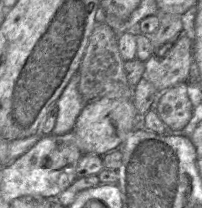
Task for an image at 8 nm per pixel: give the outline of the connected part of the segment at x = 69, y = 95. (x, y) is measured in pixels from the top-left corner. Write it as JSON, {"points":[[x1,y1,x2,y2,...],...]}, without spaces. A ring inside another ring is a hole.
{"points":[[79,75,72,76,56,101,58,112,52,130,53,135,62,135,73,130,77,117,87,102,78,91]]}

